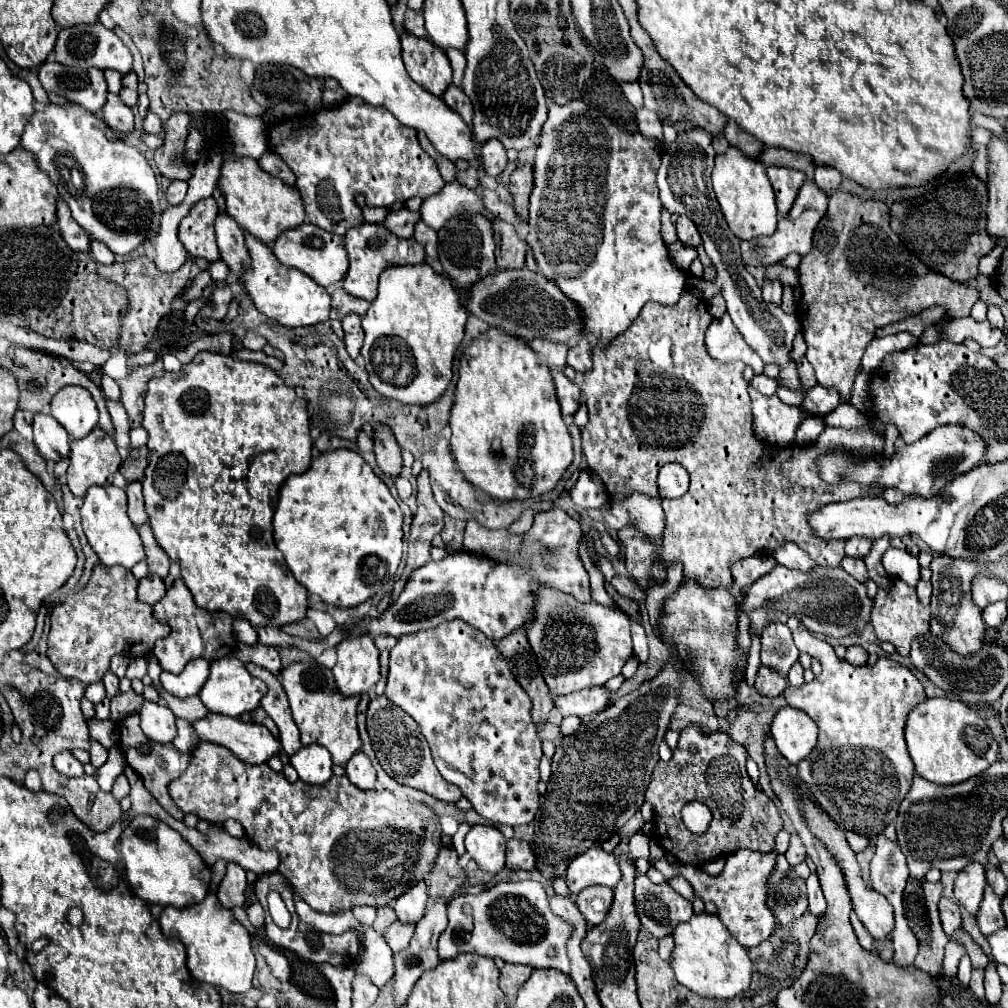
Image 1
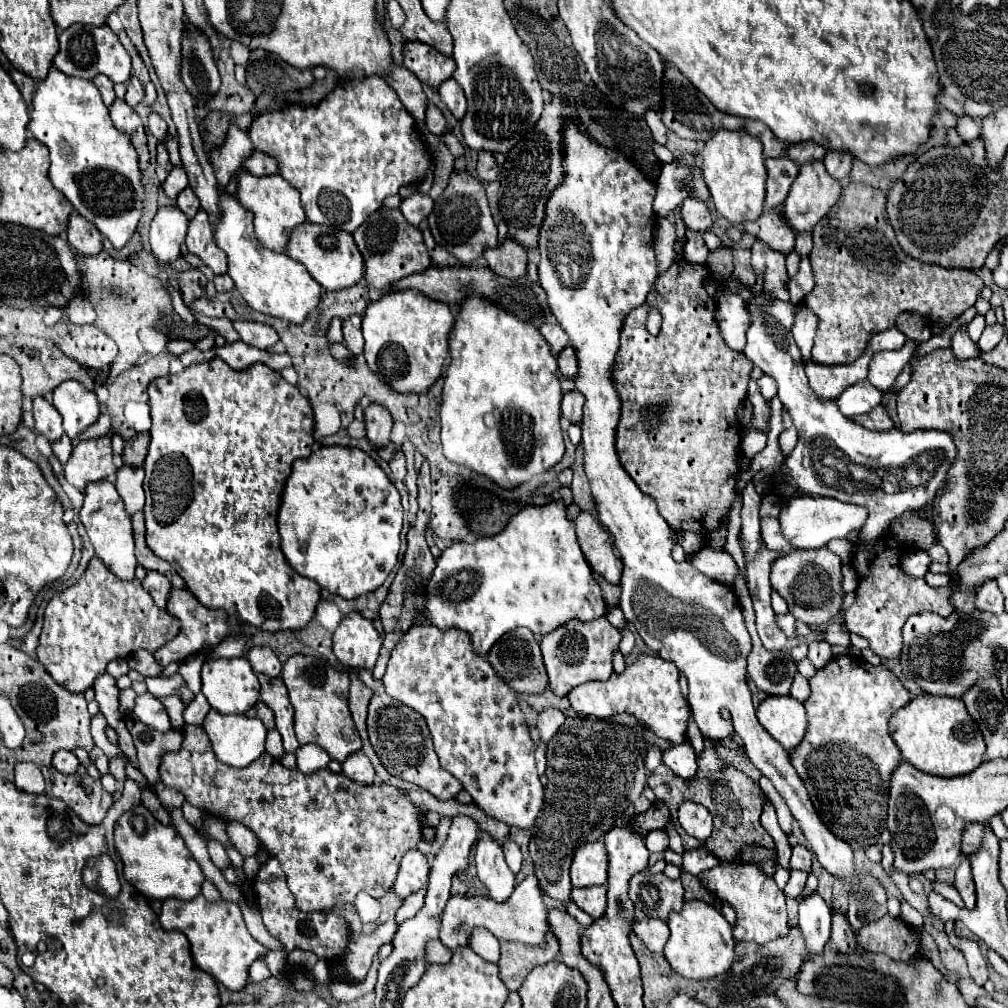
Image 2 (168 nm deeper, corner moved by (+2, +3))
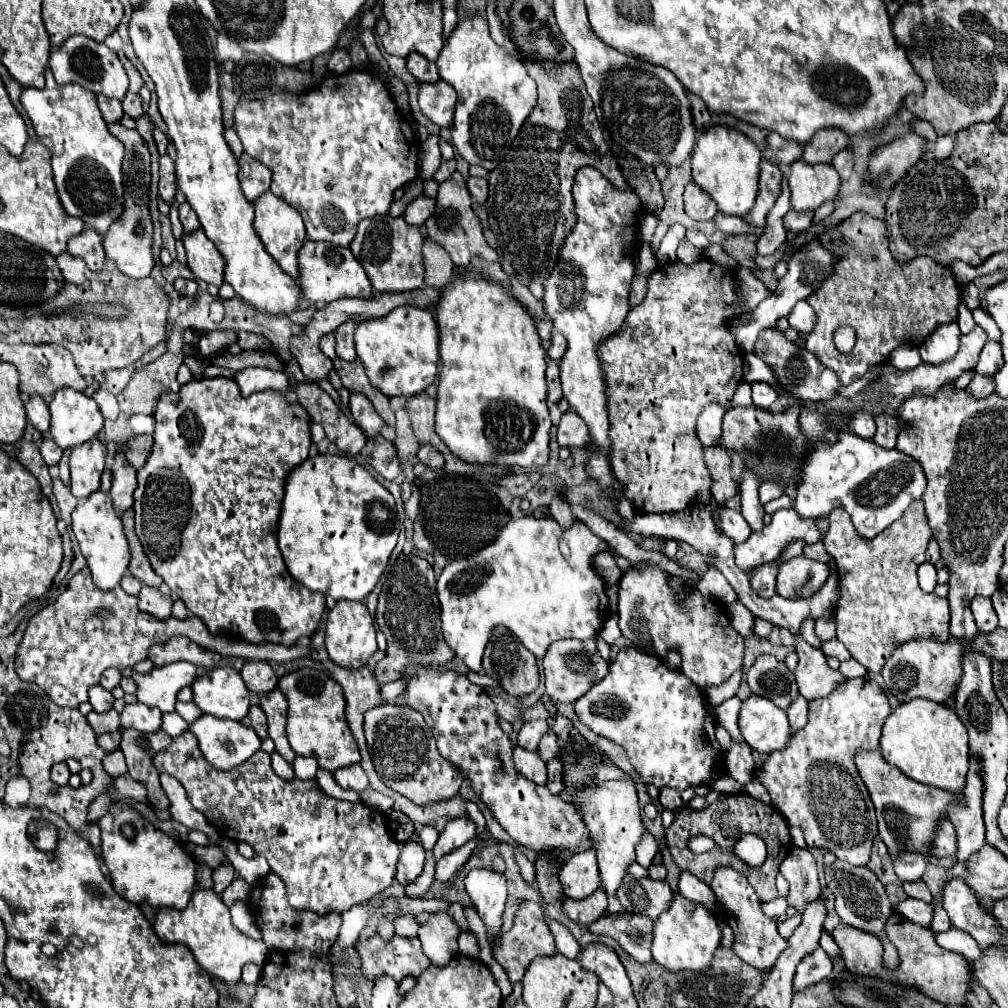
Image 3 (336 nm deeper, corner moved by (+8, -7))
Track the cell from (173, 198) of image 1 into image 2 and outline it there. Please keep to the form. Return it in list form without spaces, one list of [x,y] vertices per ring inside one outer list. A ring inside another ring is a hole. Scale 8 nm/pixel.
[[[184,188],[180,194],[178,194],[178,200],[176,200],[178,208],[188,216],[188,218],[194,218],[196,212],[200,210],[200,204],[198,204],[198,198],[194,196],[192,188]]]

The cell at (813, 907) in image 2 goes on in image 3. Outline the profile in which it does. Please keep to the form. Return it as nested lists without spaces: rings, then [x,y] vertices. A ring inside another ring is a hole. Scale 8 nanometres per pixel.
[[[816,948],[812,954],[808,954],[808,958],[802,958],[802,962],[796,968],[796,976],[794,976],[794,986],[798,990],[822,982],[826,978],[832,976],[832,960],[828,958],[828,954],[822,948]]]

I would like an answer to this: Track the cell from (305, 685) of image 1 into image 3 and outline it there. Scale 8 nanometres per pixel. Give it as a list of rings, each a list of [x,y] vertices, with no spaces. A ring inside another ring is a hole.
[[[302,668],[284,674],[278,682],[278,688],[288,700],[286,734],[292,750],[298,756],[314,756],[318,760],[318,766],[328,772],[336,772],[338,768],[360,762],[356,740],[346,724],[344,716],[346,702],[340,684],[336,684],[326,672],[314,668]]]

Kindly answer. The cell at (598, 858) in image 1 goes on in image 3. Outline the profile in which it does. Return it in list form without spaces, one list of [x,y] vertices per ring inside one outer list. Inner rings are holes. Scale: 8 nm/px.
[[[584,850],[572,854],[560,868],[560,884],[566,898],[584,900],[598,890],[600,876],[594,850]]]

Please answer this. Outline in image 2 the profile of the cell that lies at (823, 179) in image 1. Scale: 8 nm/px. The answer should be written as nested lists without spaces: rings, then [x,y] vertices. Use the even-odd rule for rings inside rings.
[[[830,150],[824,158],[826,170],[830,172],[830,176],[834,176],[836,180],[844,180],[850,176],[850,168],[852,168],[852,154],[850,152],[836,152]]]

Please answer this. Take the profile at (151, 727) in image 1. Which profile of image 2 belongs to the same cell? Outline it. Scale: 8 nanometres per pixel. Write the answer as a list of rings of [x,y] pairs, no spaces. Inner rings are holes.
[[[142,694],[136,696],[136,704],[132,710],[138,720],[142,720],[146,726],[158,730],[158,732],[168,732],[170,730],[170,720],[166,714],[166,708],[162,706],[162,702],[150,694]]]

